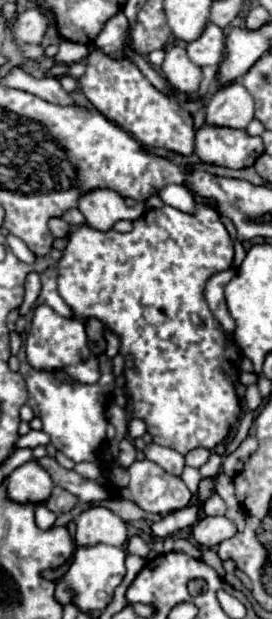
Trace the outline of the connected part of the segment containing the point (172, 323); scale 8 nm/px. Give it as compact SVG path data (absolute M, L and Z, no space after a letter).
M202 202L196 204L192 214L172 206L146 210L138 220L134 220L134 228L126 234L116 230L100 232L88 224L80 226L68 234L68 244L56 264L58 292L72 308L72 316L54 316L48 306L34 310L32 330L26 338L30 366L34 370L64 372L80 384L94 384L98 358L88 346L86 322L98 318L104 322L104 330L120 338L132 416L150 422L146 428L154 442L180 454L188 454L194 448L214 450L236 426L238 414L242 412L234 390L240 352L232 342L228 342L228 336L212 316L204 300L204 284L214 272L228 270L233 261L234 242L220 220L220 214Z

